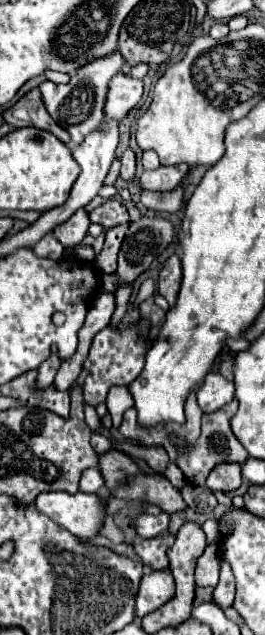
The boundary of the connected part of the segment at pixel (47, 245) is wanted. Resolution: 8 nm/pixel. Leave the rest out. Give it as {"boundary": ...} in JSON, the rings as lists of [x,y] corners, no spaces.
{"boundary":[[[46,235],[38,241],[38,245],[34,247],[34,253],[38,257],[46,257],[46,259],[52,259],[52,261],[60,261],[62,255],[64,255],[64,247],[62,243],[54,237],[54,235]]]}

